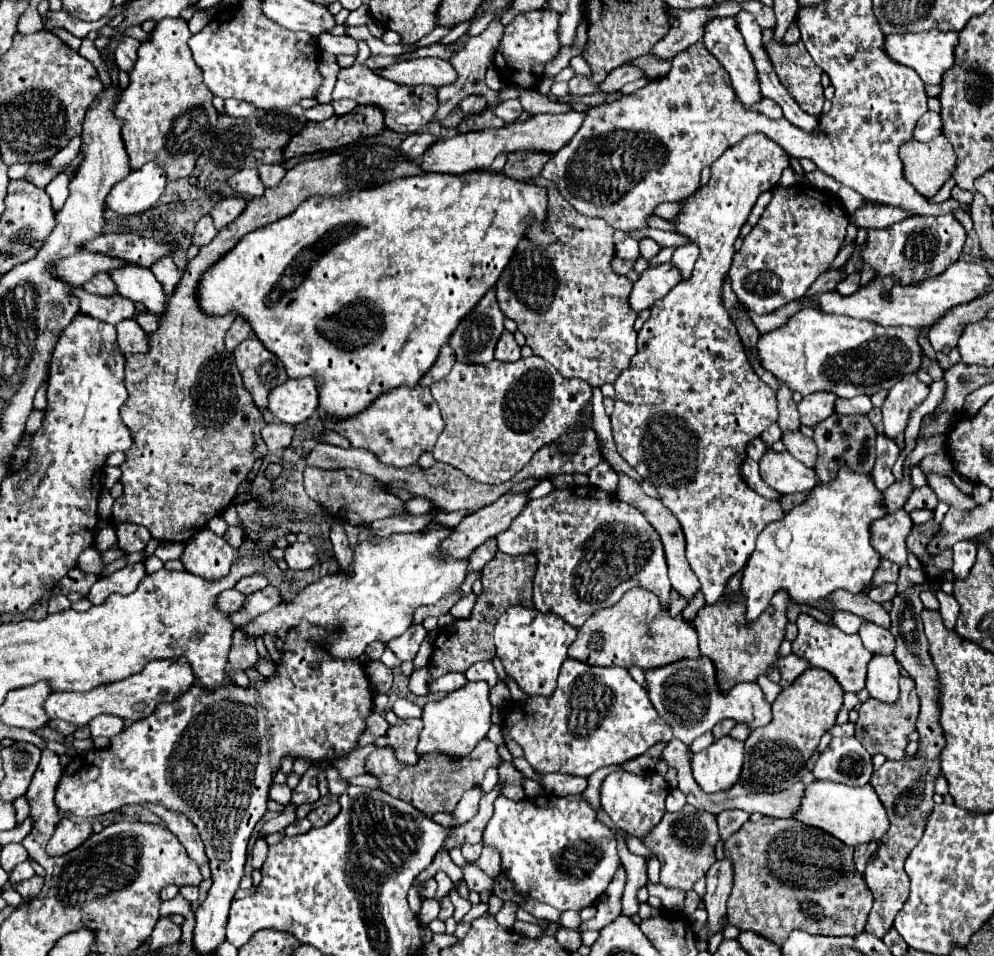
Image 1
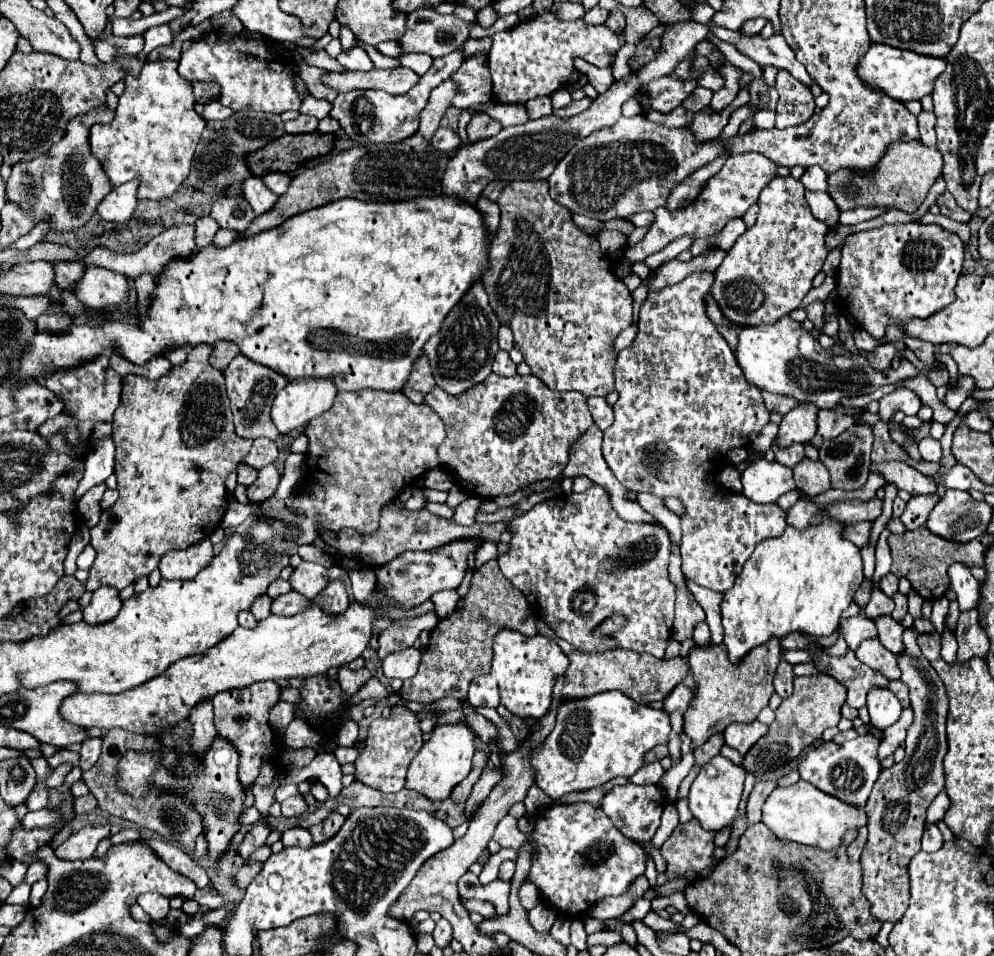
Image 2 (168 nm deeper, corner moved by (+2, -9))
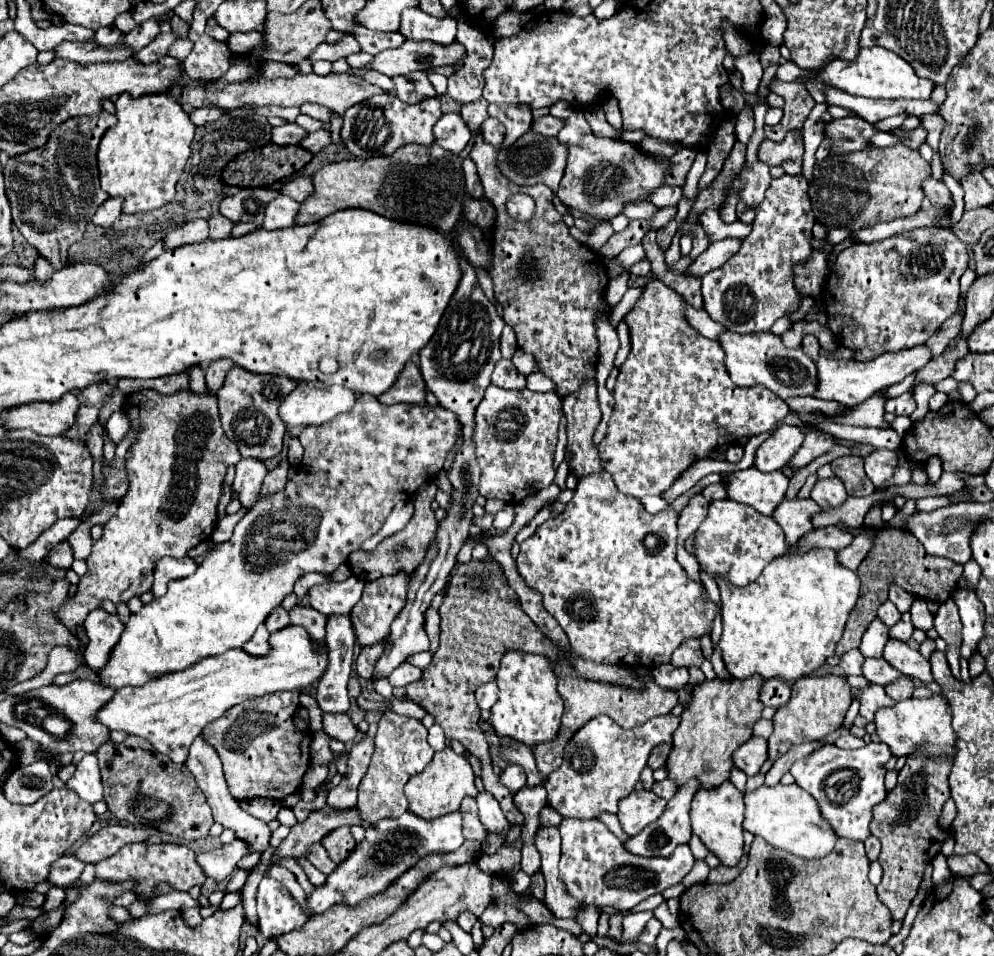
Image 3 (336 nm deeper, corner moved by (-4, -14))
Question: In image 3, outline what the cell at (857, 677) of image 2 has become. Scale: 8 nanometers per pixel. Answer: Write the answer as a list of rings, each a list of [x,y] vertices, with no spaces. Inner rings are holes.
[[[869,684],[869,688],[865,688],[863,692],[859,692],[859,698],[861,698],[861,710],[859,714],[867,718],[867,722],[873,722],[875,718],[875,712],[879,708],[887,708],[887,706],[893,706],[895,700],[891,700],[883,686],[877,686],[877,684]]]

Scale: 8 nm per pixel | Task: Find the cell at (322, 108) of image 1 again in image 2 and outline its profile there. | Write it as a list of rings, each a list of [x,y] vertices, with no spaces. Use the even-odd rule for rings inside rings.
[[[299,115],[295,121],[285,123],[285,131],[287,133],[313,133],[313,131],[317,131],[317,125],[319,125],[317,117]]]

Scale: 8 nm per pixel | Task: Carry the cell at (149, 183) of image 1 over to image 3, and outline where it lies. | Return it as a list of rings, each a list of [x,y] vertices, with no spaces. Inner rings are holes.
[[[109,198],[109,200],[105,200],[99,208],[97,208],[97,212],[95,212],[95,216],[91,218],[91,222],[95,224],[95,226],[103,226],[103,228],[109,228],[113,222],[115,222],[115,218],[119,218],[121,216],[121,200],[115,200],[115,198]]]

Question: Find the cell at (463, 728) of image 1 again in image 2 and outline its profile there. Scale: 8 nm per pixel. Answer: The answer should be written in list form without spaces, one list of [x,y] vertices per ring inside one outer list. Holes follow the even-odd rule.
[[[465,721],[443,723],[443,725],[433,727],[431,739],[423,743],[421,751],[415,755],[413,763],[409,765],[405,787],[415,789],[417,793],[433,801],[447,799],[451,789],[457,783],[461,783],[471,771],[471,757],[475,753],[475,741],[477,741],[477,733]]]

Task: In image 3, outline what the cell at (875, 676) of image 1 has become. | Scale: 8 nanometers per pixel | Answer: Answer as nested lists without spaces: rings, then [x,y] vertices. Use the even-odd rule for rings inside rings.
[[[943,696],[907,698],[891,708],[881,708],[875,714],[875,726],[879,740],[891,748],[891,756],[895,758],[923,752],[927,758],[939,760],[939,758],[955,758],[957,754],[957,736],[951,728],[951,710]]]

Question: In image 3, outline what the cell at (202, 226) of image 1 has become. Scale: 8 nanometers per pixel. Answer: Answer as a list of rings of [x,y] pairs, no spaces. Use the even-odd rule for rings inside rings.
[[[215,214],[213,218],[209,218],[209,238],[211,240],[221,240],[221,238],[229,238],[231,236],[231,228],[233,228],[233,222],[227,220],[225,216],[221,214]]]

